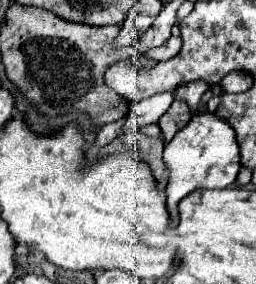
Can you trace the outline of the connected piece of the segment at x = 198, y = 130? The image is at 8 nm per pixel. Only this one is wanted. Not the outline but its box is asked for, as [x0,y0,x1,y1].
[164,114,240,226]

